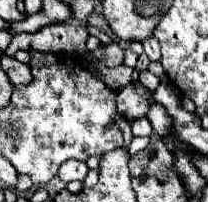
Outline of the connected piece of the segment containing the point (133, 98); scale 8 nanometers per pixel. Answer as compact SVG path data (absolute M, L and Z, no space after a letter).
M139 84L137 92L129 90L129 86L125 86L121 92L117 92L117 112L123 114L125 120L135 120L145 116L145 94L151 94L143 84Z

